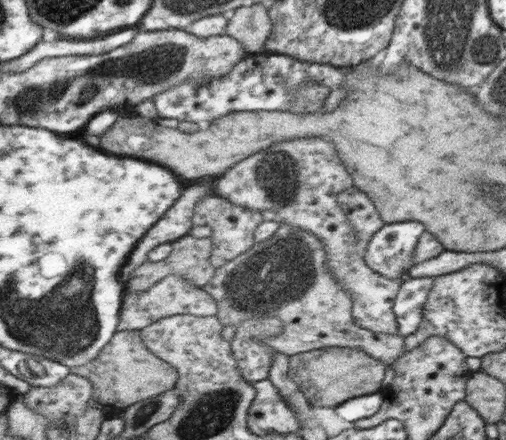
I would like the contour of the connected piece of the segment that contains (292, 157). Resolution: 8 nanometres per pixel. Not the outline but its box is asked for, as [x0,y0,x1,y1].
[213,137,402,336]

